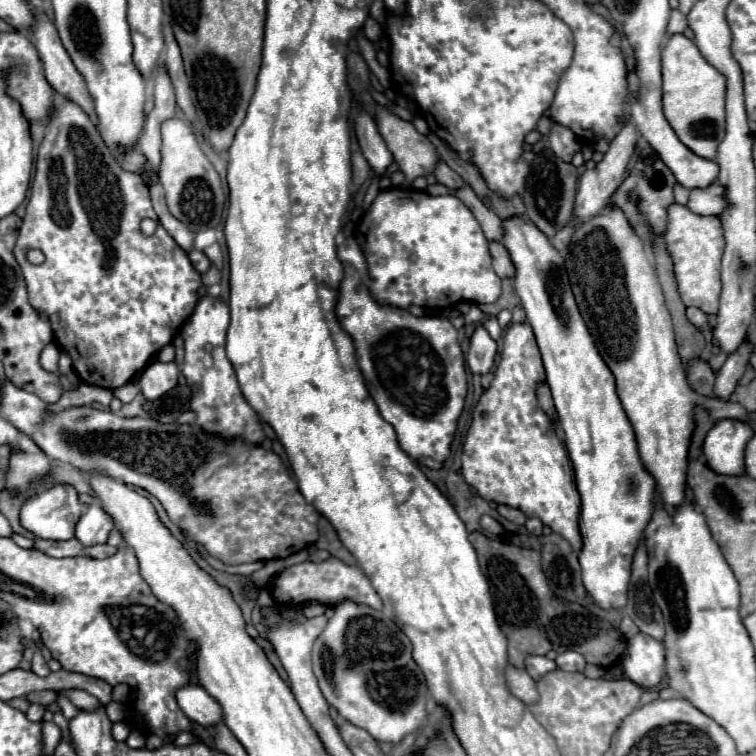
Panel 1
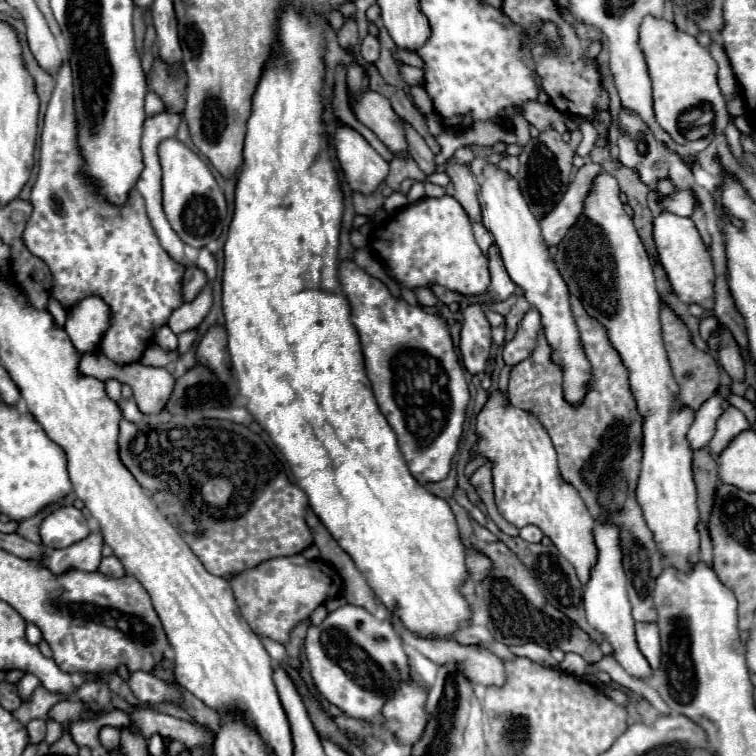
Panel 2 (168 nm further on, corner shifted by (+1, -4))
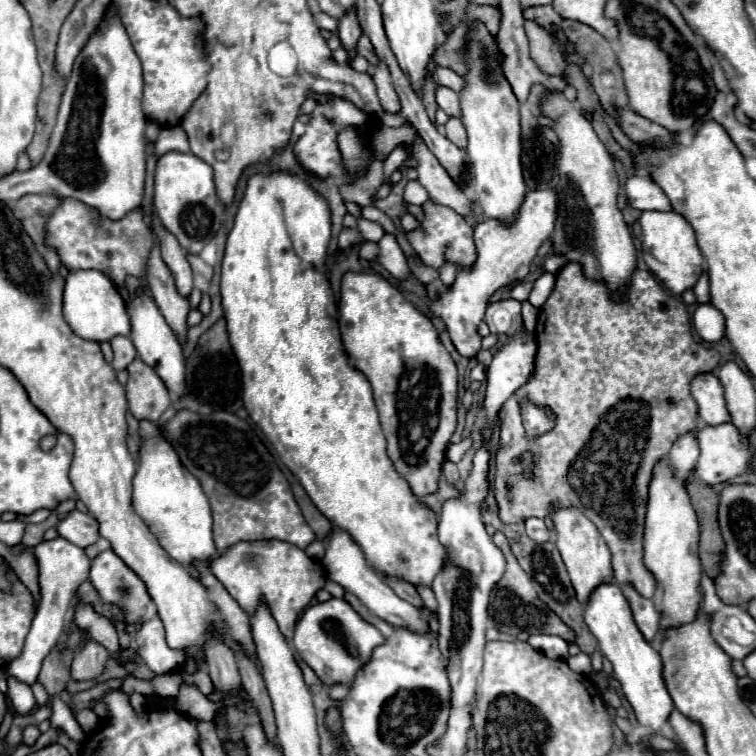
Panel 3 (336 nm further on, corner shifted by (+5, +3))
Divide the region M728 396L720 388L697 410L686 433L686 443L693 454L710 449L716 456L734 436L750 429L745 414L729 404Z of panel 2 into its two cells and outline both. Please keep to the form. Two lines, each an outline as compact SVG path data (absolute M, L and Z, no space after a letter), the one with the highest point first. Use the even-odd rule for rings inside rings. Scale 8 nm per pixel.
M720 388L697 410L693 422L689 425L689 431L686 433L686 443L693 454L708 449L716 430L716 422L723 410L723 403L728 401L728 396Z
M724 401L723 410L716 422L713 439L711 439L708 446L712 455L716 456L721 452L721 449L725 448L725 445L729 444L729 441L733 440L734 436L737 436L743 430L750 429L750 424L745 417L745 414L738 410L735 405Z

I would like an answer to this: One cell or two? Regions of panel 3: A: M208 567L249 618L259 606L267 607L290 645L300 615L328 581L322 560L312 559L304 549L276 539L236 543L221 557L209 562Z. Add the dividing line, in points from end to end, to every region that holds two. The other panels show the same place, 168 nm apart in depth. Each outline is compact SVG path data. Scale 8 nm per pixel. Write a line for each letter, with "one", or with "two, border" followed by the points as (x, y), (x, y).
A: one

